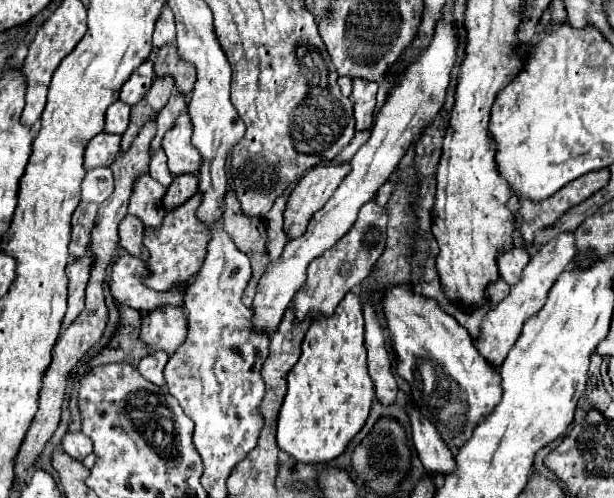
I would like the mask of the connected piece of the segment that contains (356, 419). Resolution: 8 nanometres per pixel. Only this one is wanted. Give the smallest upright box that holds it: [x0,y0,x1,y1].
[277,294,373,464]

